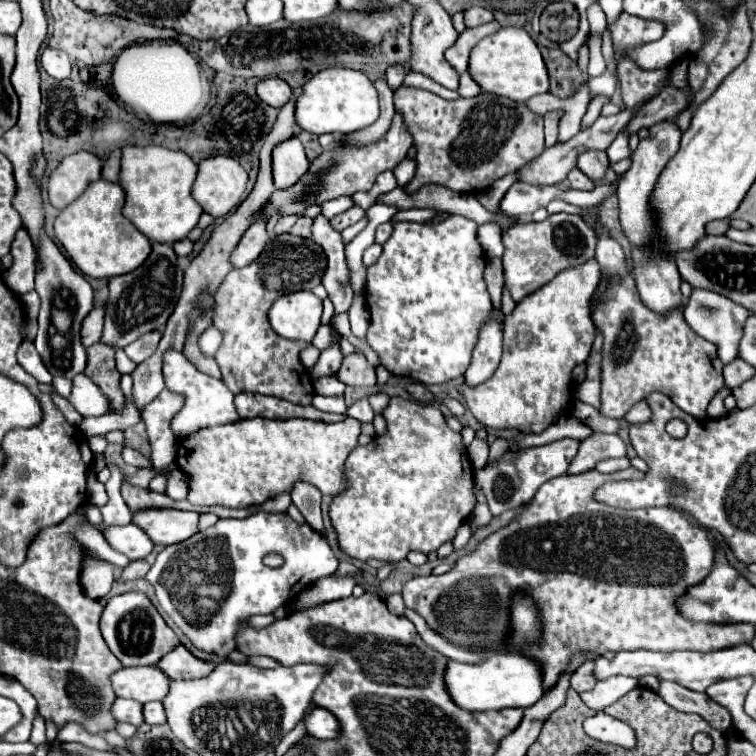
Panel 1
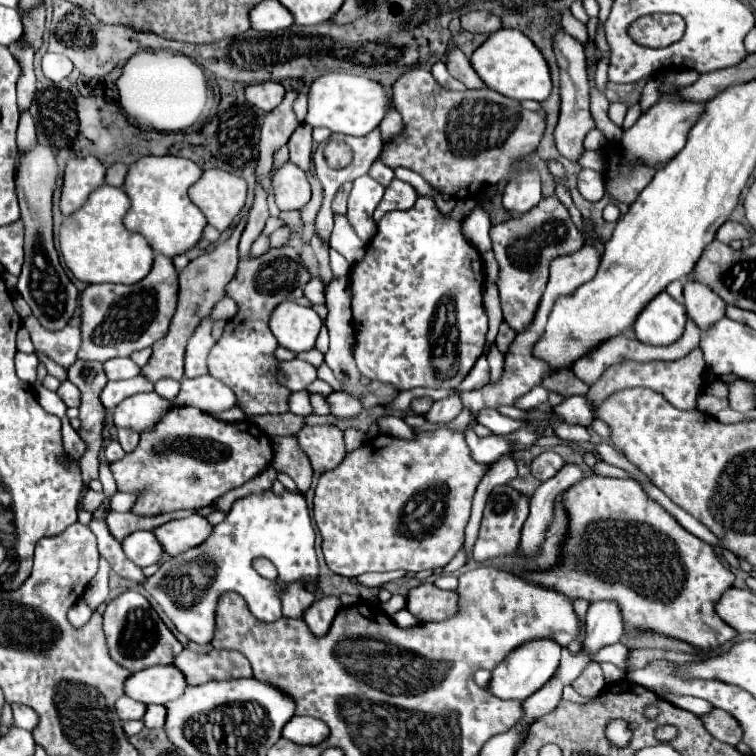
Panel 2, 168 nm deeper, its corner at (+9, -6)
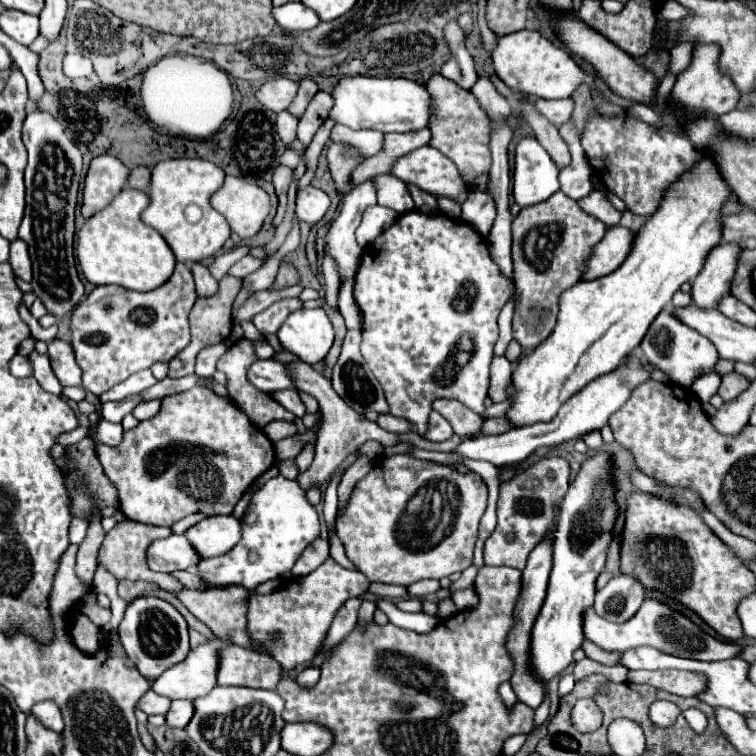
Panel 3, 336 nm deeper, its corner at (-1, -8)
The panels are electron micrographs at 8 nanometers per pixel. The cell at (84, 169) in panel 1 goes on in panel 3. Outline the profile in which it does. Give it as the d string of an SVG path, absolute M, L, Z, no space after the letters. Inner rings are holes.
M110 154L94 158L90 162L90 168L84 180L82 216L90 218L98 210L106 208L112 202L112 198L124 188L128 172L130 170Z

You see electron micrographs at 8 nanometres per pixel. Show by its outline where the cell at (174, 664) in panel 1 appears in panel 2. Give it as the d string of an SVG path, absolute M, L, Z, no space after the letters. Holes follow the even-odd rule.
M184 648L174 664L186 674L192 686L206 684L212 680L234 680L252 678L252 666L248 658L234 650L212 650L208 654Z

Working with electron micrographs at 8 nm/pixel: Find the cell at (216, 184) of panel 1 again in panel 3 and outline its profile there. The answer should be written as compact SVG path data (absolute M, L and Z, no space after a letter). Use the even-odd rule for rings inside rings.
M226 176L222 188L212 194L212 208L218 210L242 240L254 236L270 212L268 194L242 178Z

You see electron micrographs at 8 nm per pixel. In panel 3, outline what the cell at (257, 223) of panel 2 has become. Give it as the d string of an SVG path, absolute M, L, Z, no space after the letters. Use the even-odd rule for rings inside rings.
M278 166L274 176L272 176L272 184L274 184L274 190L276 190L276 196L278 196L278 212L274 216L274 226L278 226L284 218L284 212L286 212L286 190L288 190L288 182L290 182L290 176L292 176L292 168L288 166Z

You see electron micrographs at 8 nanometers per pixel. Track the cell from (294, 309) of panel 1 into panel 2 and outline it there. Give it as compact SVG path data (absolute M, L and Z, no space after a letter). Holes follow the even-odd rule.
M290 300L278 304L270 318L270 330L278 344L294 354L314 348L322 324L322 318L312 308L298 306Z

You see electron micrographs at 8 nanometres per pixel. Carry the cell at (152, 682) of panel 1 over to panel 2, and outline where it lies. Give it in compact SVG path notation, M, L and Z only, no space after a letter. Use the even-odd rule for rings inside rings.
M174 664L146 668L126 680L126 696L144 704L166 704L182 696L186 688L186 676Z

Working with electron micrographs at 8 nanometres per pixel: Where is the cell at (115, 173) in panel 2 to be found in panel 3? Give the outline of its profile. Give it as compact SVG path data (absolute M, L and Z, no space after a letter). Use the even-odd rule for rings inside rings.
M138 166L138 168L132 168L130 170L130 176L128 176L128 186L130 188L136 188L136 190L148 190L148 184L150 184L150 170L144 168L144 166Z

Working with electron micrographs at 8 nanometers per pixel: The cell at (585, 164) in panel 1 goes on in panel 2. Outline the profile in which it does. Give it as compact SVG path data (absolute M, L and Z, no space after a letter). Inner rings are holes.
M564 28L556 30L554 34L554 54L558 58L558 66L560 66L560 98L562 98L562 106L560 106L560 120L556 126L556 146L560 150L562 156L570 158L570 160L578 160L580 154L584 152L582 140L584 136L596 128L592 114L590 114L590 86L588 86L588 76L586 76L586 56L584 56L584 46L574 40L570 34L564 32Z

